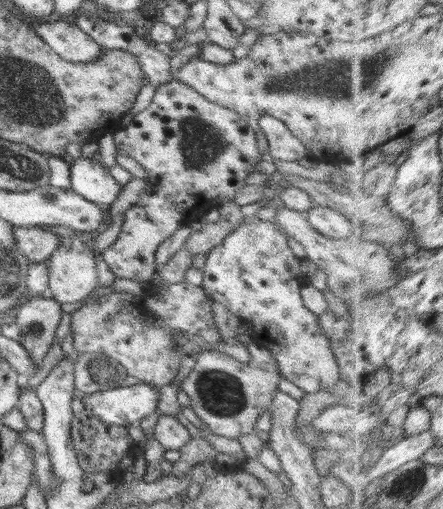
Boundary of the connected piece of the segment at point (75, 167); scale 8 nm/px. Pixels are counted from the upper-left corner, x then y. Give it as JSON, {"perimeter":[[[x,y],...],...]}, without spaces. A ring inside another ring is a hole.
{"perimeter":[[[80,156],[69,160],[71,189],[81,197],[97,203],[103,209],[110,209],[113,201],[121,194],[122,186],[113,179],[108,168],[95,161],[95,157]]]}

